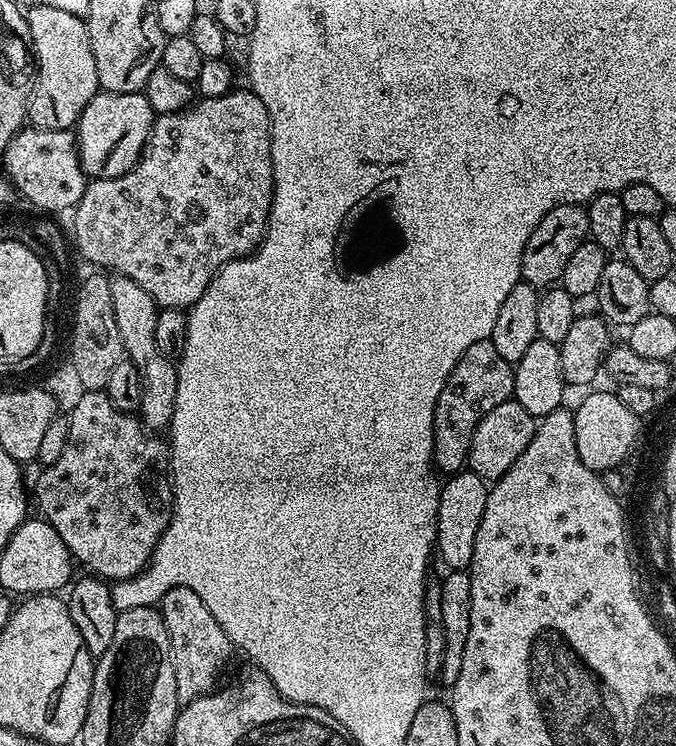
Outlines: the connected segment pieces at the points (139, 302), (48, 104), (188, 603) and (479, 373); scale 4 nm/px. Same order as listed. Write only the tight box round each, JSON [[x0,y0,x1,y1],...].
[[110,275,178,434],[26,2,101,132],[160,588,234,702],[432,339,514,474]]

